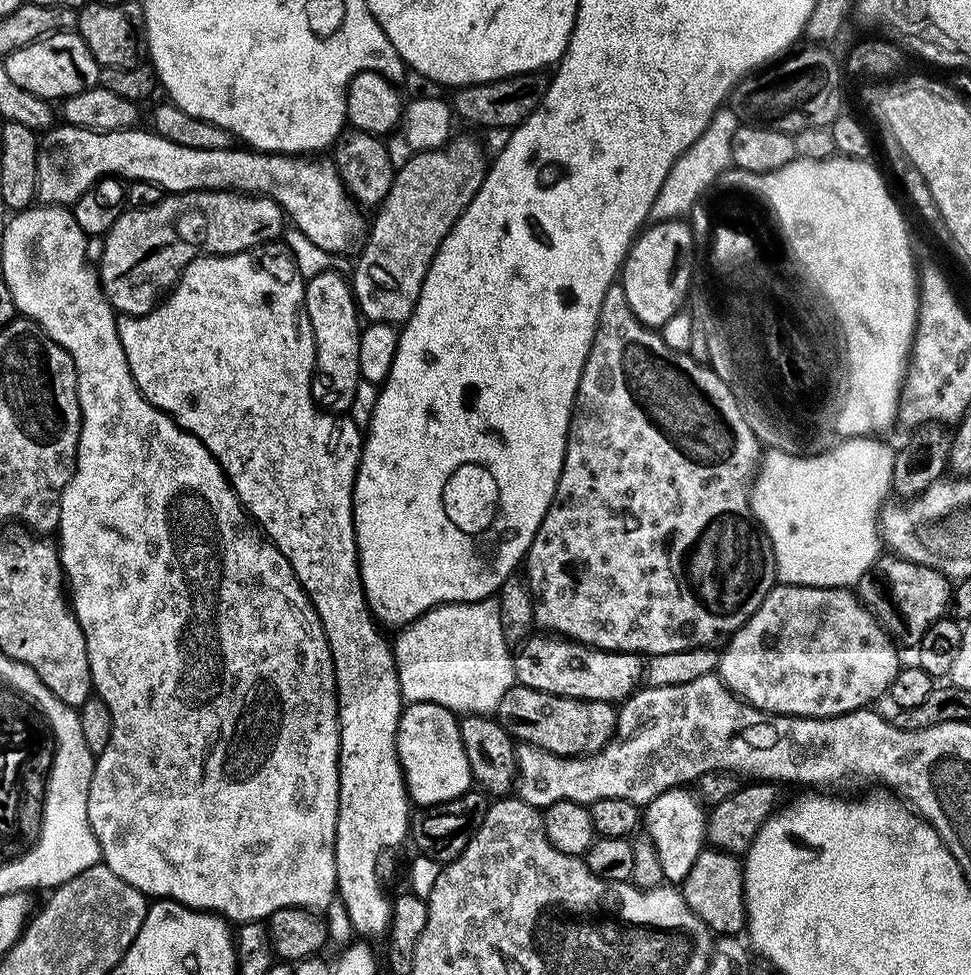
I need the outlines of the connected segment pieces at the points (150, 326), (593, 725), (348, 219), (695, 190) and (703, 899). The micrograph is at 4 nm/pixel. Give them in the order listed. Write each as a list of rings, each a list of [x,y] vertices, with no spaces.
[[[256,250],[251,252],[239,252],[238,254],[230,254],[229,256],[200,256],[194,262],[190,262],[184,271],[180,273],[174,287],[167,293],[168,300],[161,299],[159,303],[155,305],[151,310],[144,313],[143,316],[125,316],[121,315],[116,321],[116,329],[120,335],[120,341],[122,342],[122,350],[126,354],[126,362],[130,366],[130,374],[132,375],[132,380],[138,386],[138,390],[143,396],[149,400],[154,407],[157,408],[159,412],[165,412],[169,417],[171,417],[179,428],[183,428],[184,431],[191,434],[191,436],[196,436],[202,441],[204,445],[209,448],[215,457],[215,459],[220,464],[220,468],[224,471],[225,476],[228,478],[229,484],[231,484],[234,491],[236,491],[236,497],[240,499],[240,506],[244,509],[245,513],[255,523],[258,525],[261,532],[264,533],[267,539],[272,541],[272,545],[280,551],[280,554],[286,558],[286,562],[290,562],[290,566],[294,570],[294,574],[298,578],[298,582],[304,588],[304,594],[308,597],[308,601],[314,606],[314,610],[318,614],[318,618],[322,622],[322,630],[326,634],[326,642],[330,646],[330,654],[332,655],[332,669],[336,675],[336,709],[338,710],[338,718],[340,719],[340,789],[338,790],[338,822],[336,823],[336,891],[338,893],[338,900],[344,903],[344,908],[348,911],[348,920],[352,923],[352,928],[357,932],[357,937],[360,938],[370,938],[366,936],[380,936],[383,937],[388,930],[388,923],[392,917],[392,902],[393,897],[388,896],[388,892],[384,889],[384,884],[380,881],[380,863],[384,860],[384,855],[387,854],[391,848],[396,848],[399,846],[403,840],[407,841],[410,836],[410,797],[408,794],[408,785],[404,782],[404,771],[400,765],[400,755],[396,749],[396,731],[400,725],[400,713],[402,711],[402,701],[400,698],[400,687],[398,686],[398,674],[396,673],[396,653],[394,651],[393,645],[390,640],[387,640],[380,631],[382,631],[381,625],[378,623],[375,616],[372,615],[372,609],[368,607],[368,600],[364,597],[364,583],[360,577],[360,556],[356,553],[356,531],[354,530],[354,522],[352,521],[352,491],[356,485],[356,473],[360,471],[360,453],[362,451],[362,431],[352,420],[344,420],[348,418],[341,418],[339,415],[333,414],[327,410],[321,410],[318,407],[316,409],[316,404],[312,401],[312,372],[314,376],[314,369],[316,368],[316,343],[314,342],[314,334],[312,333],[312,327],[308,322],[308,316],[304,313],[304,286],[306,283],[305,277],[301,276],[300,271],[298,271],[294,266],[289,267],[289,272],[286,269],[280,268],[280,260],[276,256],[267,256],[267,251]]]
[[[515,683],[510,690],[506,690],[494,716],[517,741],[533,744],[535,748],[545,748],[556,756],[590,756],[593,752],[602,751],[615,736],[616,714],[617,709],[606,700],[579,700],[569,696],[546,694],[542,690],[530,690],[530,686]]]
[[[60,122],[47,129],[39,137],[36,146],[36,200],[44,206],[75,205],[76,200],[82,198],[82,194],[86,194],[86,190],[90,190],[97,182],[103,180],[105,176],[123,178],[128,182],[134,180],[154,182],[158,186],[162,186],[165,193],[168,194],[174,192],[242,192],[250,196],[265,196],[273,200],[284,211],[284,215],[290,221],[291,227],[297,228],[302,234],[306,234],[306,238],[310,238],[310,242],[314,242],[314,246],[322,246],[322,250],[333,254],[341,254],[340,252],[348,252],[351,248],[356,250],[363,245],[366,239],[366,216],[364,220],[363,214],[360,213],[363,211],[358,207],[356,201],[348,195],[348,191],[344,188],[340,176],[336,173],[335,163],[331,159],[305,158],[303,155],[285,156],[282,152],[258,152],[247,146],[233,146],[231,148],[223,148],[222,150],[190,150],[190,146],[178,146],[178,142],[170,142],[170,138],[162,138],[155,130],[143,132],[142,128],[137,126],[134,128],[123,128],[117,132],[95,132],[89,128],[76,128],[73,124]]]
[[[718,110],[712,115],[706,130],[702,130],[697,140],[676,159],[674,166],[670,166],[670,174],[666,174],[666,182],[662,182],[662,190],[658,190],[658,198],[654,198],[654,206],[648,211],[649,221],[678,220],[691,213],[700,196],[722,173],[729,171],[732,162],[730,141],[737,126],[736,114],[731,110]]]
[[[705,847],[698,858],[694,858],[694,866],[690,866],[690,874],[686,874],[682,882],[682,891],[686,906],[690,906],[716,936],[740,936],[745,931],[744,866],[739,855]]]

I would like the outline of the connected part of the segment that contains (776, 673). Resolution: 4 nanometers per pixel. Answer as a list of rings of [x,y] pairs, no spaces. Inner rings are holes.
[[[777,583],[766,594],[762,606],[758,606],[758,610],[754,610],[751,618],[727,637],[726,643],[728,645],[725,646],[724,652],[722,648],[718,656],[718,675],[720,681],[744,703],[774,716],[826,718],[827,716],[841,716],[847,712],[857,712],[859,708],[875,705],[875,700],[880,695],[883,697],[887,693],[893,678],[899,674],[902,667],[900,656],[896,653],[897,645],[892,637],[884,631],[880,621],[860,603],[859,595],[848,588],[815,588],[809,584]]]

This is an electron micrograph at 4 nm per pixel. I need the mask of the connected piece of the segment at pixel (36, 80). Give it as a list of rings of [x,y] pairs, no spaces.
[[[75,31],[53,32],[30,46],[22,46],[22,50],[14,50],[14,54],[3,57],[2,67],[16,85],[22,86],[22,90],[30,90],[30,94],[49,102],[82,94],[82,90],[90,90],[100,83],[101,67]]]

